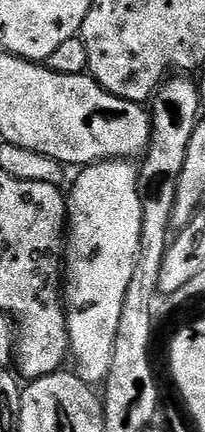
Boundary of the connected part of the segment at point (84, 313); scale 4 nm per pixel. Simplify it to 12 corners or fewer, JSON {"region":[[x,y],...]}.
{"region":[[138,166],[68,190],[64,305],[79,378],[105,383],[140,252]]}

